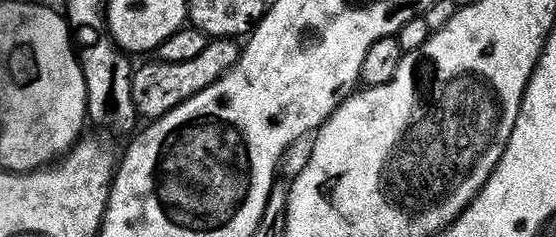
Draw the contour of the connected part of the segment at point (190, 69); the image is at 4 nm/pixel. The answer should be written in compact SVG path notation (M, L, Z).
M214 40L203 54L191 62L162 62L159 66L138 66L134 79L134 92L139 99L146 98L146 106L154 118L161 119L179 106L189 103L194 95L207 90L237 63L240 50L233 41Z

